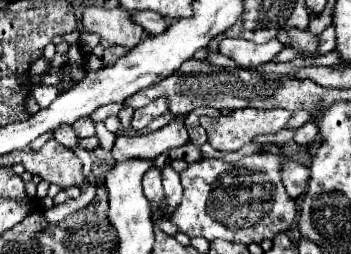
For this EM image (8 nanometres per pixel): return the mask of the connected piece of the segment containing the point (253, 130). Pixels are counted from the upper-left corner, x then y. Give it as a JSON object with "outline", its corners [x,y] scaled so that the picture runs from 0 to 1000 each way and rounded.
{"outline":[[[815,425],[667,433],[638,465],[570,457],[575,504],[593,520],[593,559],[627,598],[672,598],[712,567],[729,535],[786,528],[815,504],[832,441]]]}

